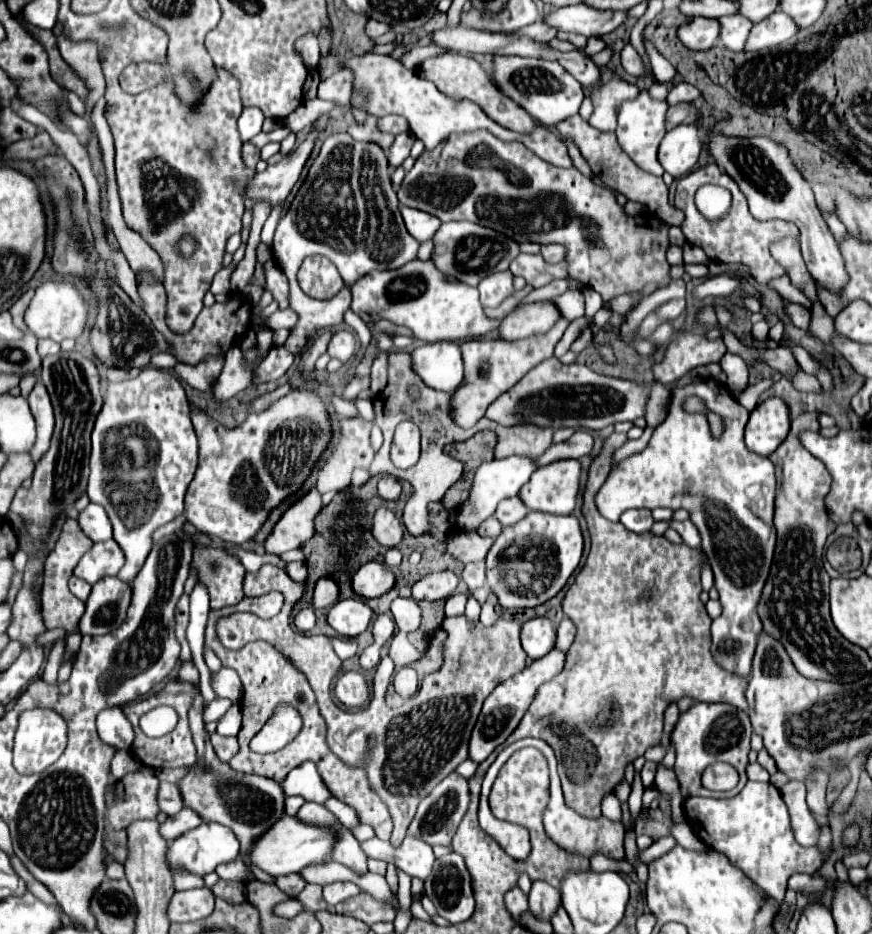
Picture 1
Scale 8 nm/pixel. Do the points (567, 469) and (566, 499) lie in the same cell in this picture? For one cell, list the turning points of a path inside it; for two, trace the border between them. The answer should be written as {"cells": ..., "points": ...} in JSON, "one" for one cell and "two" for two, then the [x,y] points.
{"cells":"one","points":[[570,484]]}

